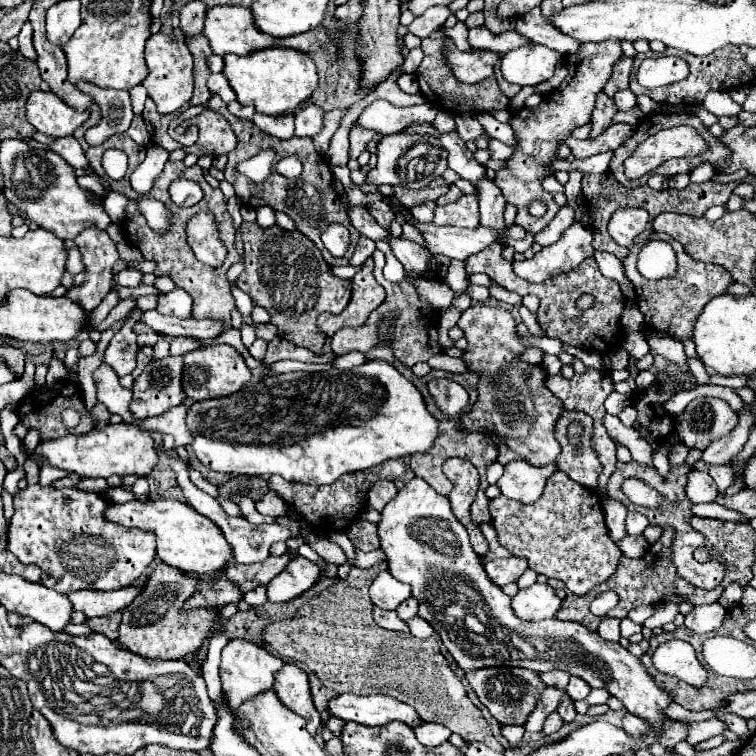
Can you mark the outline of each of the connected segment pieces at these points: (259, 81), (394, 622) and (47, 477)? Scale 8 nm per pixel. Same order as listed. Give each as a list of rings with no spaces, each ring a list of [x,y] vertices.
[[[266,48],[250,56],[226,54],[224,56],[224,76],[236,92],[240,104],[252,104],[256,112],[262,114],[284,114],[294,112],[302,102],[306,102],[318,88],[318,72],[312,58],[300,50],[292,48]]]
[[[374,606],[374,620],[378,626],[382,626],[386,630],[408,630],[408,624],[404,620],[400,620],[396,616],[396,612],[388,612],[378,606]]]
[[[44,466],[44,468],[40,468],[40,482],[38,482],[38,484],[42,484],[42,486],[48,486],[48,484],[52,484],[54,480],[58,480],[58,478],[64,478],[64,476],[68,476],[68,472],[62,472],[62,470],[58,470],[58,468]]]

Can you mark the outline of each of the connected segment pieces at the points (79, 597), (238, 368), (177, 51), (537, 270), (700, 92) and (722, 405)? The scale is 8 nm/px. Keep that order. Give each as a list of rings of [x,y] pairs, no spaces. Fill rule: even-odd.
[[[126,586],[110,592],[102,590],[80,590],[80,592],[70,592],[68,600],[72,600],[74,610],[80,610],[86,614],[86,618],[94,616],[108,616],[110,612],[124,610],[138,594],[142,588]]]
[[[212,344],[206,348],[198,348],[184,356],[184,392],[192,400],[206,400],[206,398],[222,398],[238,392],[246,382],[250,382],[252,370],[246,366],[244,356],[228,346],[228,344]]]
[[[162,32],[152,34],[146,42],[146,64],[148,76],[142,86],[148,90],[148,96],[156,102],[160,114],[172,114],[180,110],[192,98],[192,54],[184,40],[170,38]]]
[[[574,222],[558,242],[544,246],[530,260],[514,262],[514,272],[528,282],[544,282],[558,274],[570,272],[582,260],[590,258],[592,252],[592,230],[580,222]]]
[[[668,47],[662,55],[674,55],[680,57],[690,66],[690,74],[688,78],[684,78],[682,82],[676,82],[676,84],[670,84],[670,86],[662,86],[662,88],[656,88],[656,90],[648,90],[648,88],[642,88],[638,82],[636,82],[636,68],[642,64],[642,60],[646,58],[657,58],[658,53],[649,51],[647,53],[638,53],[638,56],[634,58],[634,66],[632,66],[632,72],[630,72],[630,90],[638,96],[638,94],[646,94],[650,96],[654,102],[666,102],[666,104],[702,104],[704,96],[710,92],[710,90],[732,90],[732,88],[740,88],[748,82],[754,80],[754,70],[748,68],[744,56],[740,54],[740,48],[718,48],[716,52],[708,54],[708,56],[695,56],[692,54],[686,54],[678,49]]]
[[[696,398],[676,420],[676,434],[688,448],[704,450],[738,424],[738,414],[720,398]]]

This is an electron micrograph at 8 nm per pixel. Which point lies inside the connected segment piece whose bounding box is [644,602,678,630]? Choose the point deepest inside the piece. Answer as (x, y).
(666, 612)

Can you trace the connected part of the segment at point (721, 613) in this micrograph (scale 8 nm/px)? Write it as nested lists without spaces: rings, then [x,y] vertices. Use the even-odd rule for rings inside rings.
[[[718,602],[708,604],[708,606],[696,606],[686,616],[686,628],[690,628],[696,634],[714,632],[722,626],[724,618],[726,618],[726,608],[722,608]]]

